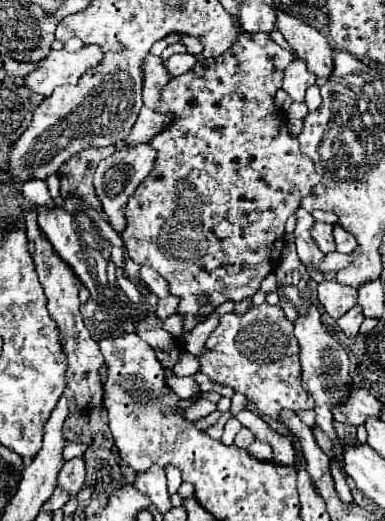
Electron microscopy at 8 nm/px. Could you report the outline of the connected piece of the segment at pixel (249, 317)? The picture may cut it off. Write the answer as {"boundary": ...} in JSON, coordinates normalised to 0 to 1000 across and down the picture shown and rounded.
{"boundary":[[[673,583],[631,607],[574,603],[569,626],[548,637],[527,679],[512,687],[527,718],[564,737],[600,741],[610,752],[636,756],[678,795],[709,802],[735,821],[745,821],[745,814],[725,798],[730,787],[771,795],[813,783],[808,764],[797,764],[787,741],[777,741],[777,660],[725,583]]]}

